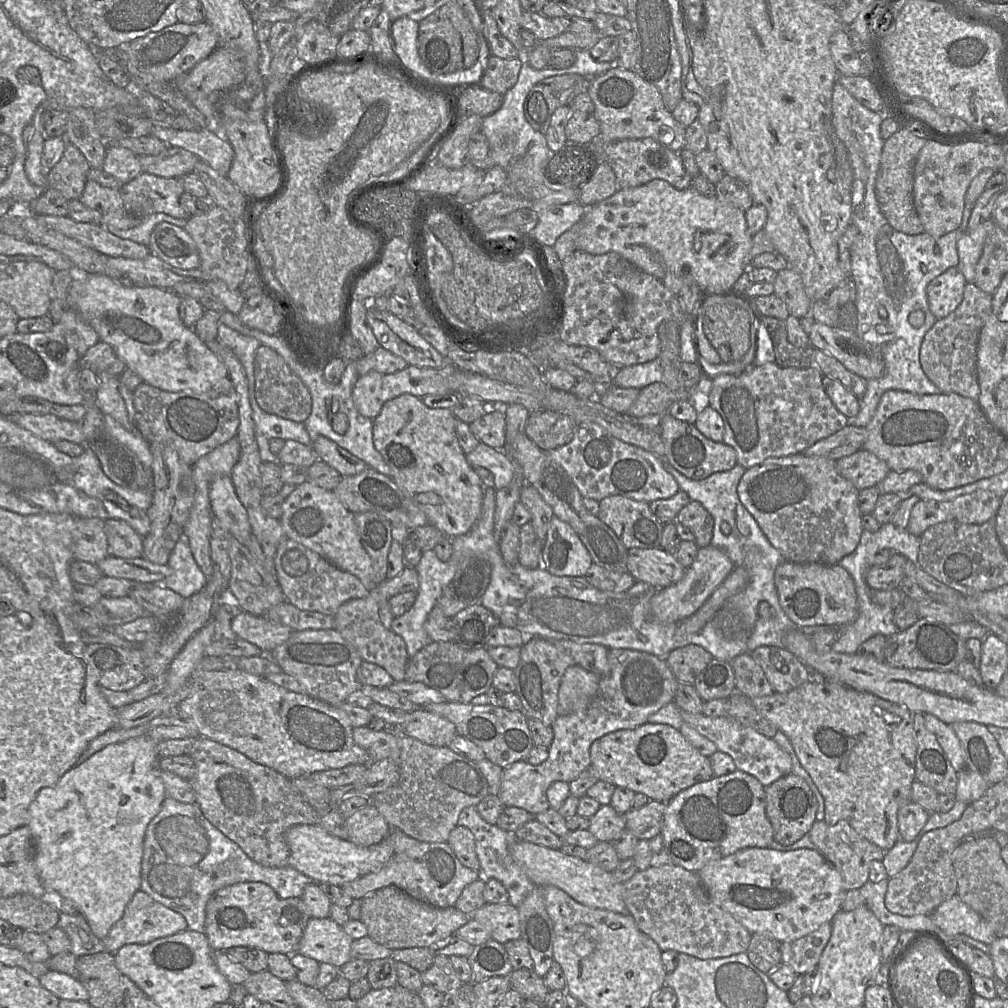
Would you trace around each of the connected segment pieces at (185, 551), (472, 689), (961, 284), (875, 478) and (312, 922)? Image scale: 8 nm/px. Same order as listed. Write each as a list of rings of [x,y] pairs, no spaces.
[[[180,538],[173,547],[168,563],[170,574],[161,585],[184,598],[199,592],[207,583],[207,578],[196,563],[189,544]]]
[[[432,642],[418,651],[409,659],[405,681],[421,682],[426,686],[435,689],[443,695],[446,702],[468,704],[473,698],[485,694],[492,686],[494,675],[498,669],[498,665],[492,660],[488,654],[487,647],[467,650],[457,646],[453,642]]]
[[[950,267],[927,286],[928,306],[939,320],[952,313],[962,302],[967,281],[958,268]]]
[[[864,449],[850,456],[837,459],[835,466],[837,472],[851,481],[859,491],[876,486],[890,472],[884,461]]]
[[[310,918],[297,952],[316,960],[341,968],[351,960],[353,939],[343,927],[328,918]]]

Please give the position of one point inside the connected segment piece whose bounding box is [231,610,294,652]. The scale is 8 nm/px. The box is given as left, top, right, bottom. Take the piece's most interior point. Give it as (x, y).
(266, 635)

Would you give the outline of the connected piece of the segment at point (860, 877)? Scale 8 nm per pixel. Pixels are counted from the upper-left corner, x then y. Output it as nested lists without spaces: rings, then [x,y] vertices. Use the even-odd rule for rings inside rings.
[[[824,820],[815,821],[809,831],[809,836],[816,847],[815,850],[819,851],[841,874],[845,891],[860,889],[869,880],[872,861],[883,861],[886,852],[857,833],[844,820],[833,826],[828,825]]]

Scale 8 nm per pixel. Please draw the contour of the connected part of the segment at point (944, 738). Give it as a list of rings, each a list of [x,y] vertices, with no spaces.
[[[927,713],[924,714],[924,717],[927,729],[936,736],[953,768],[957,772],[967,768],[964,750],[951,725],[941,721],[933,714]]]

